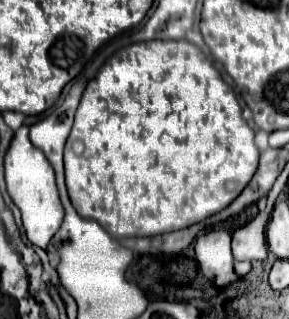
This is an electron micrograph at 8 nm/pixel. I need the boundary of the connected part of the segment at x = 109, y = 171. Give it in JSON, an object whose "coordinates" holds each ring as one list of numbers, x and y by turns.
{"coordinates":[[147,40,147,42,137,42,131,46,125,46,117,50,97,72,97,76,87,84,79,108,75,112,75,122,73,130,67,138,65,144,65,184,67,192,71,198,73,208,79,212,79,216,89,218,99,222,111,236,115,238,129,238,129,236,155,236,155,234,165,234,171,230,181,230,187,228,195,222,205,220,211,214,217,214,223,206,231,204,241,190,247,186,251,176,257,170,257,160,259,160,259,150,253,142,253,128,247,126,247,122,241,116,239,102,233,94,233,90,223,82,221,74,215,70,215,66,207,60,207,56,191,42,187,40]]}

